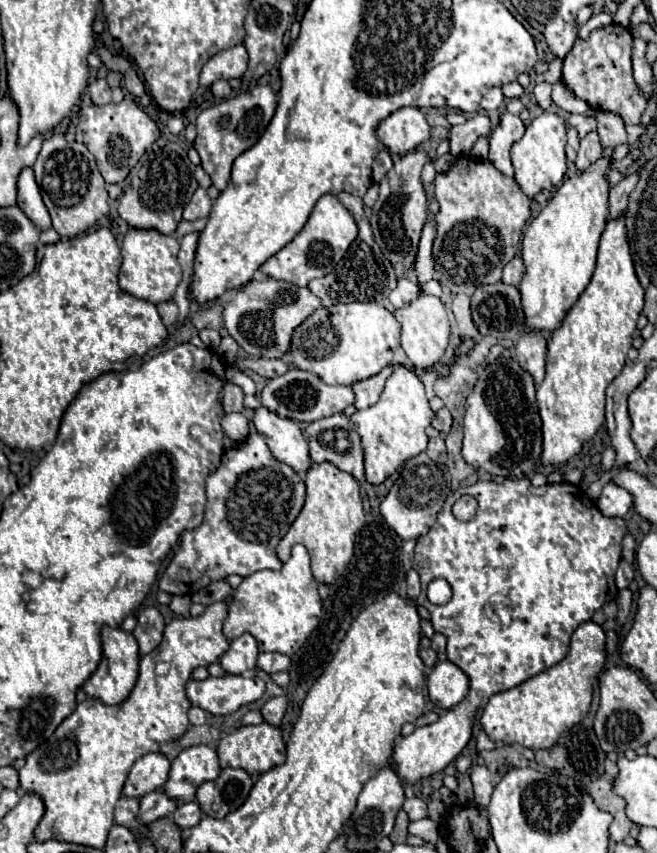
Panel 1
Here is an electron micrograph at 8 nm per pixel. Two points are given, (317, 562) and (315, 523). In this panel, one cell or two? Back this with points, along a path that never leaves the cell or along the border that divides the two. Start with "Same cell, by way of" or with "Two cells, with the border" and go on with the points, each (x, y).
Same cell, by way of (322, 552)

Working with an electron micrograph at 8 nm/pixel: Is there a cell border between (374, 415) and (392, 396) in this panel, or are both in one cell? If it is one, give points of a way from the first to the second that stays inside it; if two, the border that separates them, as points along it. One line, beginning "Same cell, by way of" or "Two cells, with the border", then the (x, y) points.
Same cell, by way of (388, 409)

